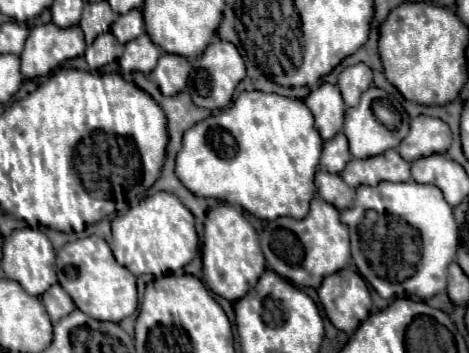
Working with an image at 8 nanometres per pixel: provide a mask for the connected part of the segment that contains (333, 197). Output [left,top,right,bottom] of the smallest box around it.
[314,171,356,209]

